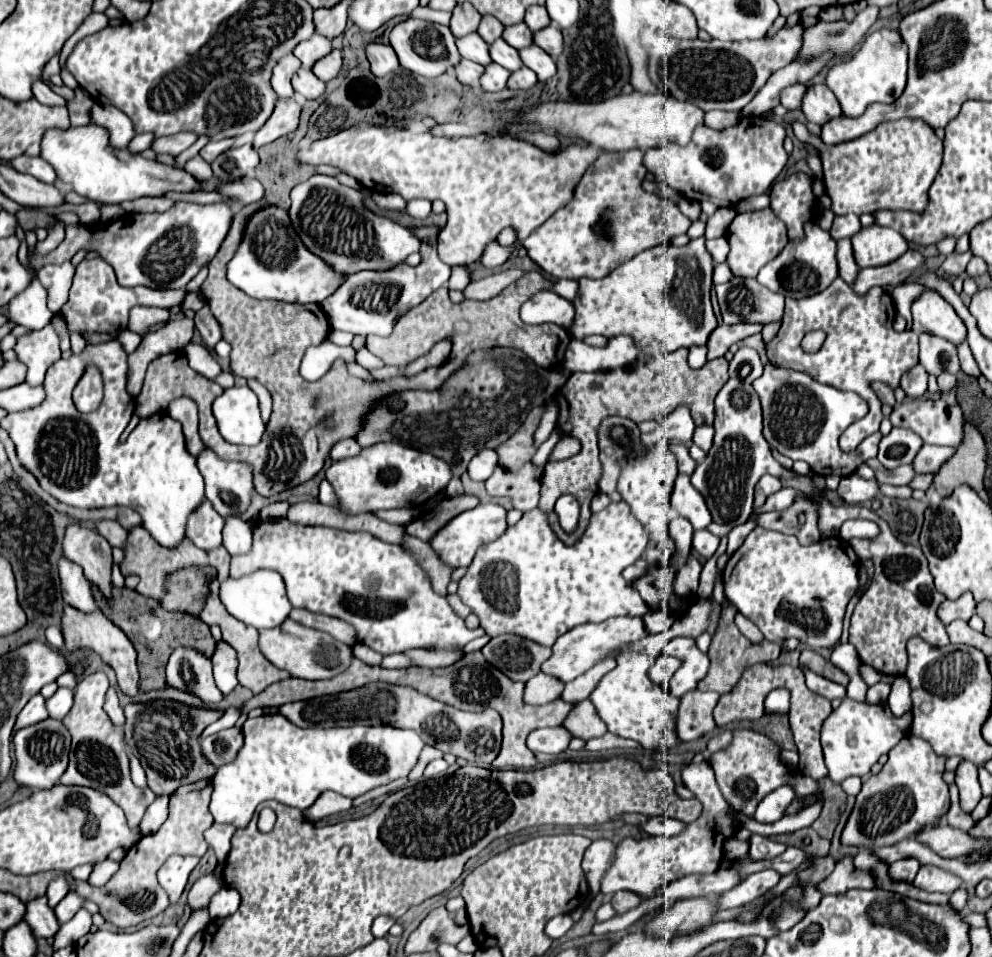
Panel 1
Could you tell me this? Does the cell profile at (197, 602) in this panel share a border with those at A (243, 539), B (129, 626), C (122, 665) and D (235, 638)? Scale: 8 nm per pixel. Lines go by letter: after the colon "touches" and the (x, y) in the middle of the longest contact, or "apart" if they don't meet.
A: apart
B: touches (177, 611)
C: apart
D: touches (206, 599)

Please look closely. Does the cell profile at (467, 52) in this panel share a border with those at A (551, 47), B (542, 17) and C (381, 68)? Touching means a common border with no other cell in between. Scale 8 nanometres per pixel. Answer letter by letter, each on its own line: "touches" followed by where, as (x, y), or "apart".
A: apart
B: apart
C: apart

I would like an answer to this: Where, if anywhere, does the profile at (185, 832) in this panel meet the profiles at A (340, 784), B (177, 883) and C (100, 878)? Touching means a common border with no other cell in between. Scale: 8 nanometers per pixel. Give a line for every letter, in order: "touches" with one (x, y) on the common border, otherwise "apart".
A: touches (210, 813)
B: touches (166, 860)
C: touches (106, 882)

